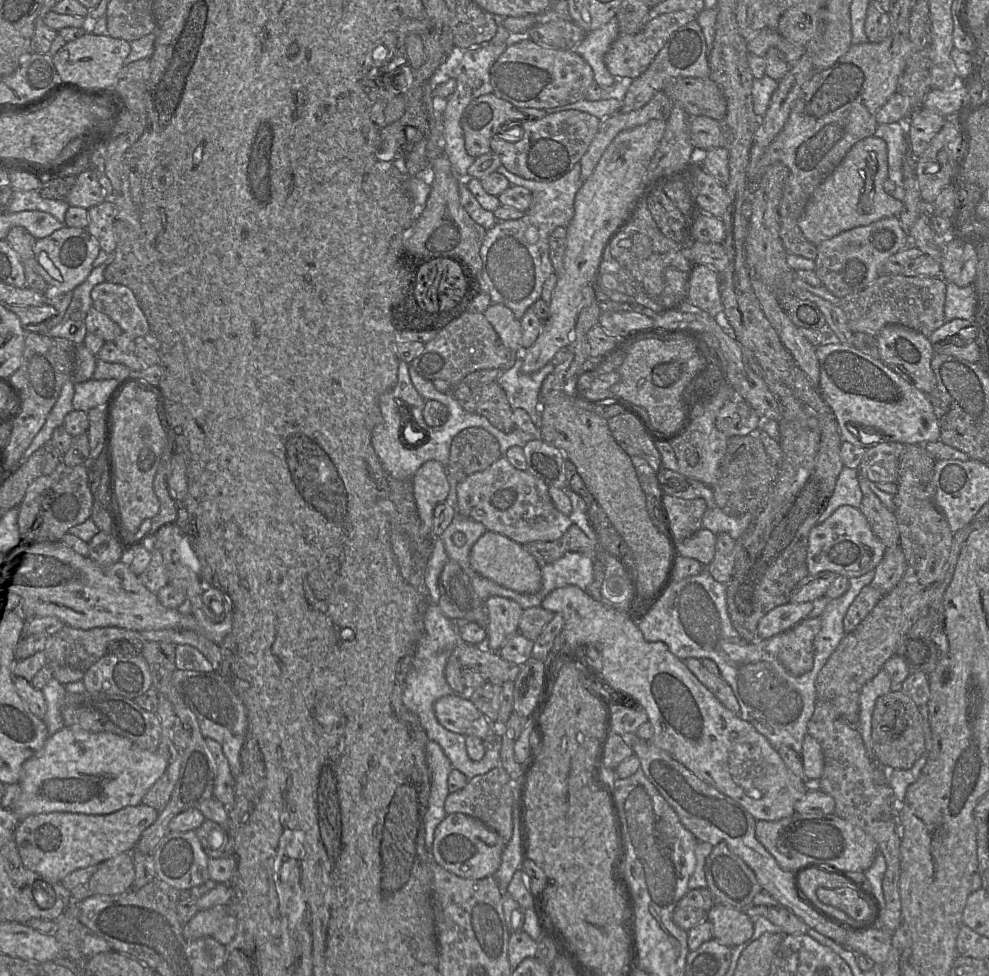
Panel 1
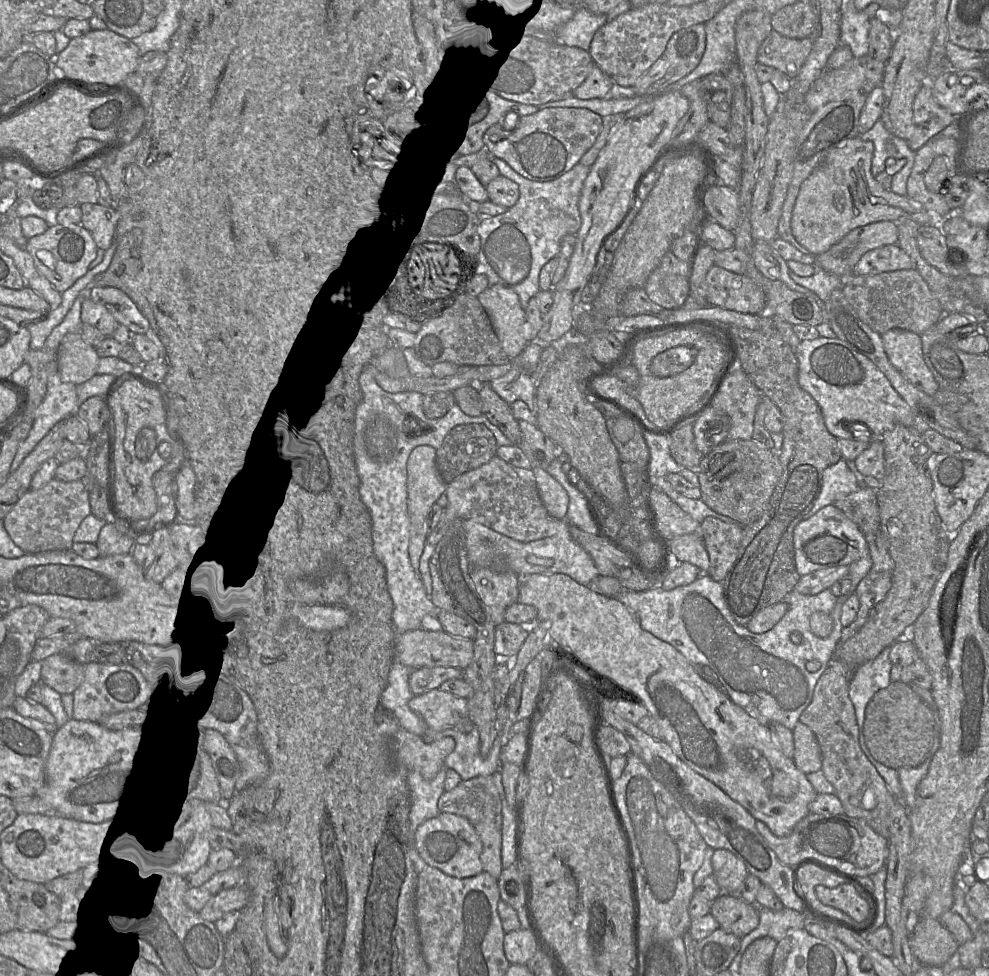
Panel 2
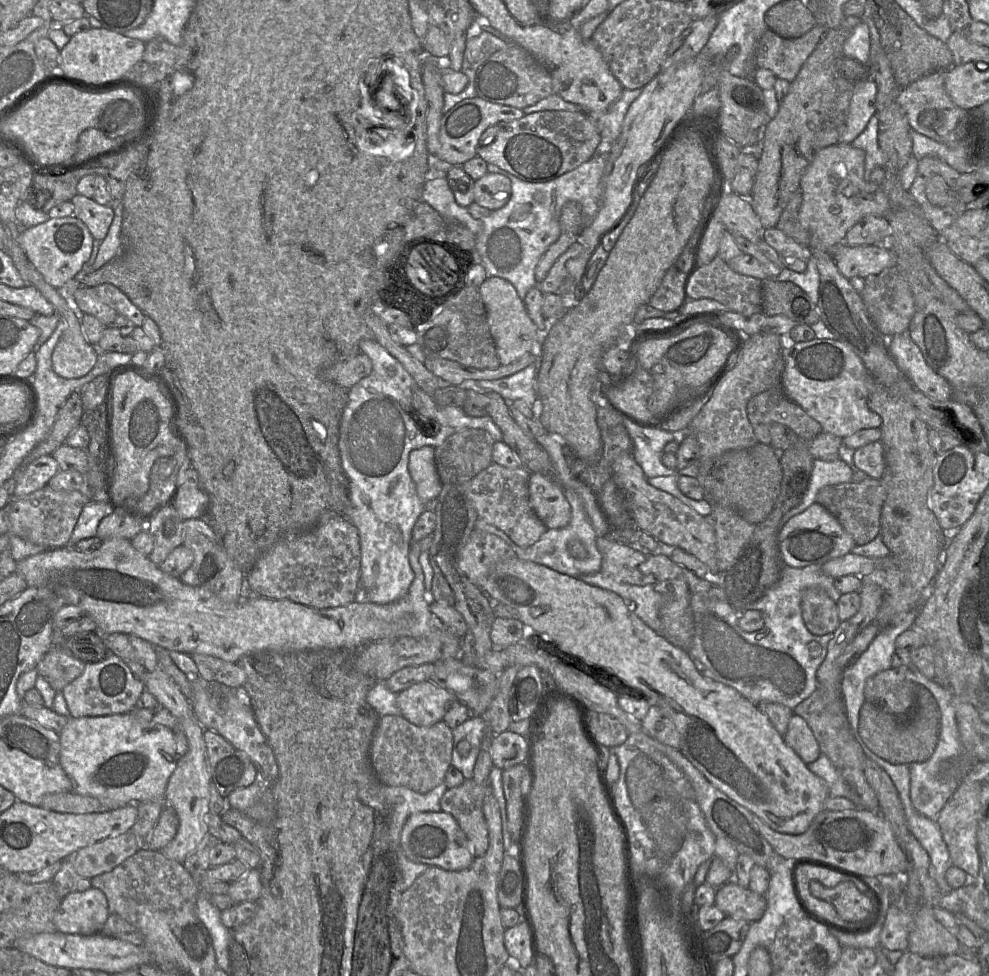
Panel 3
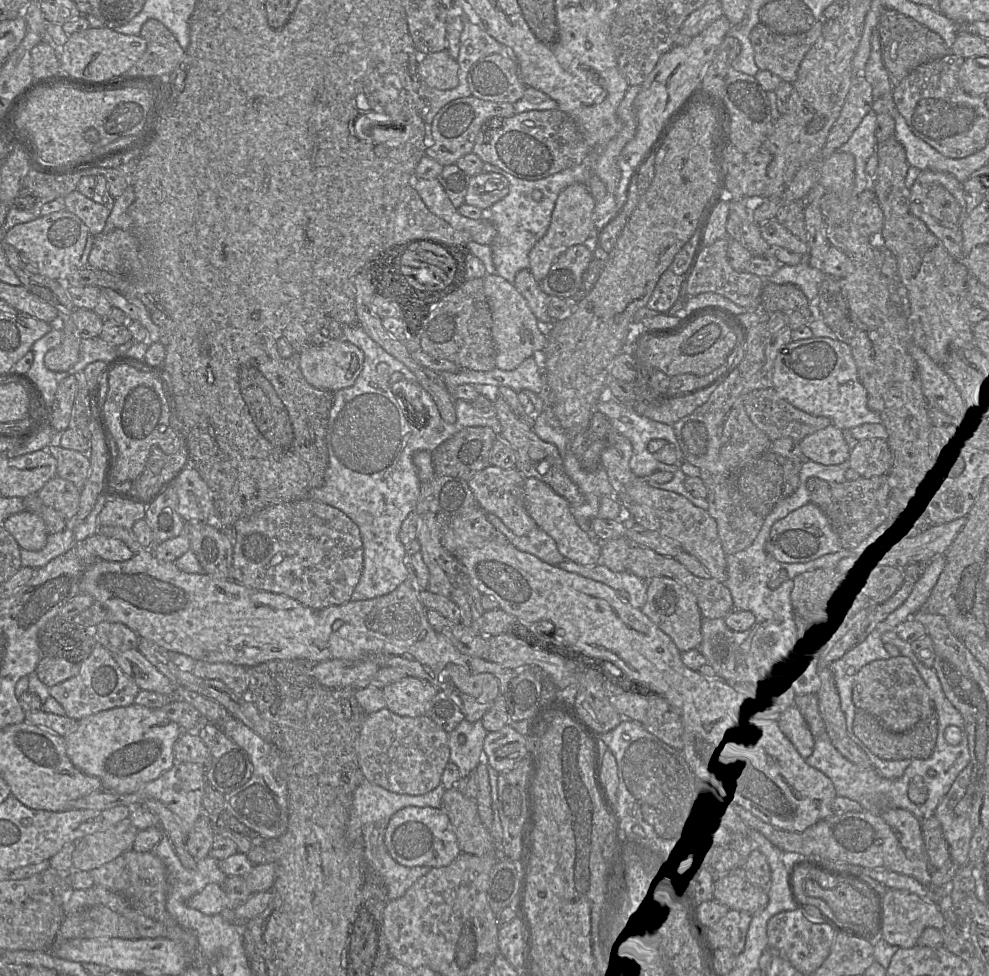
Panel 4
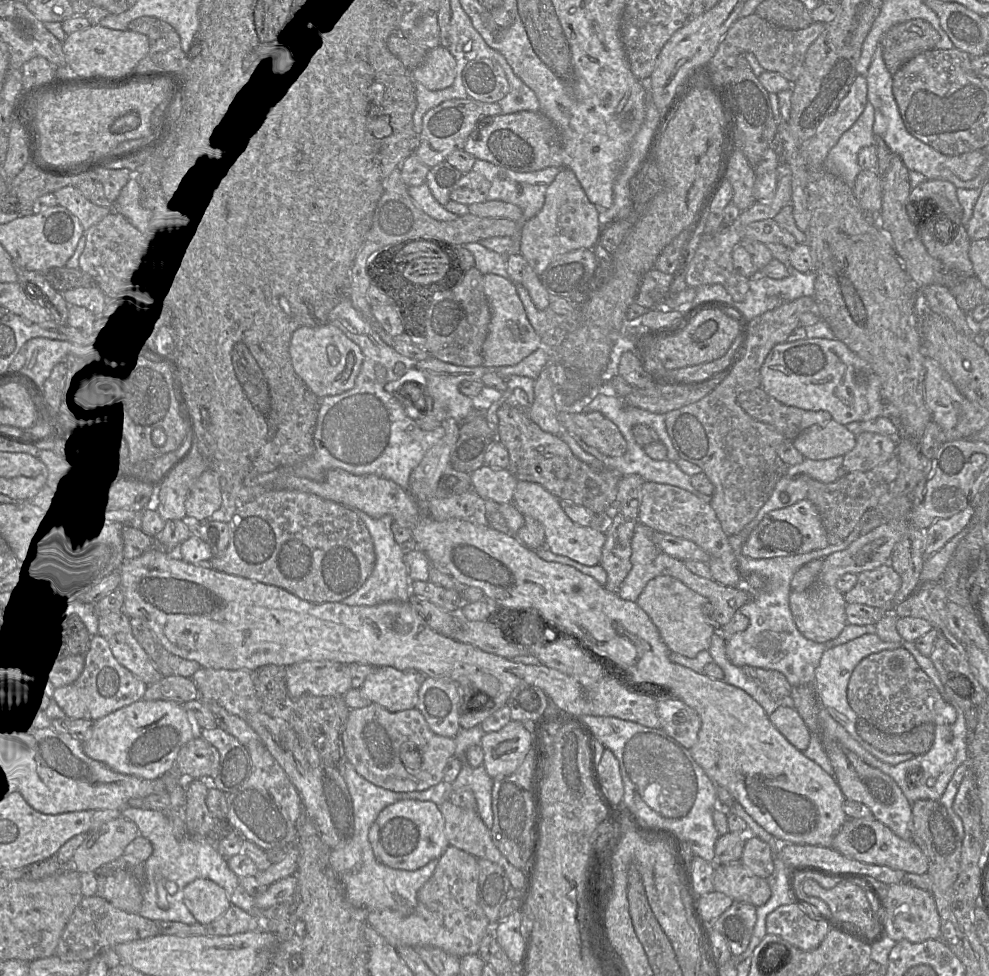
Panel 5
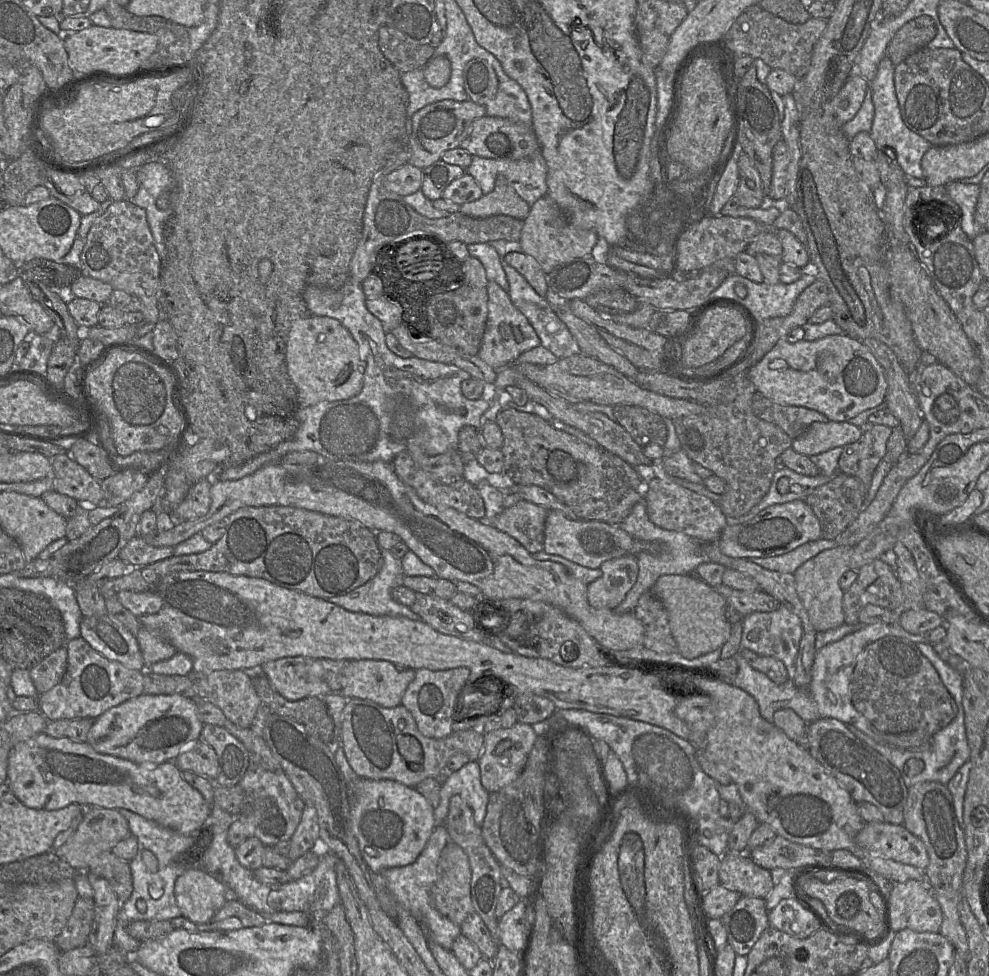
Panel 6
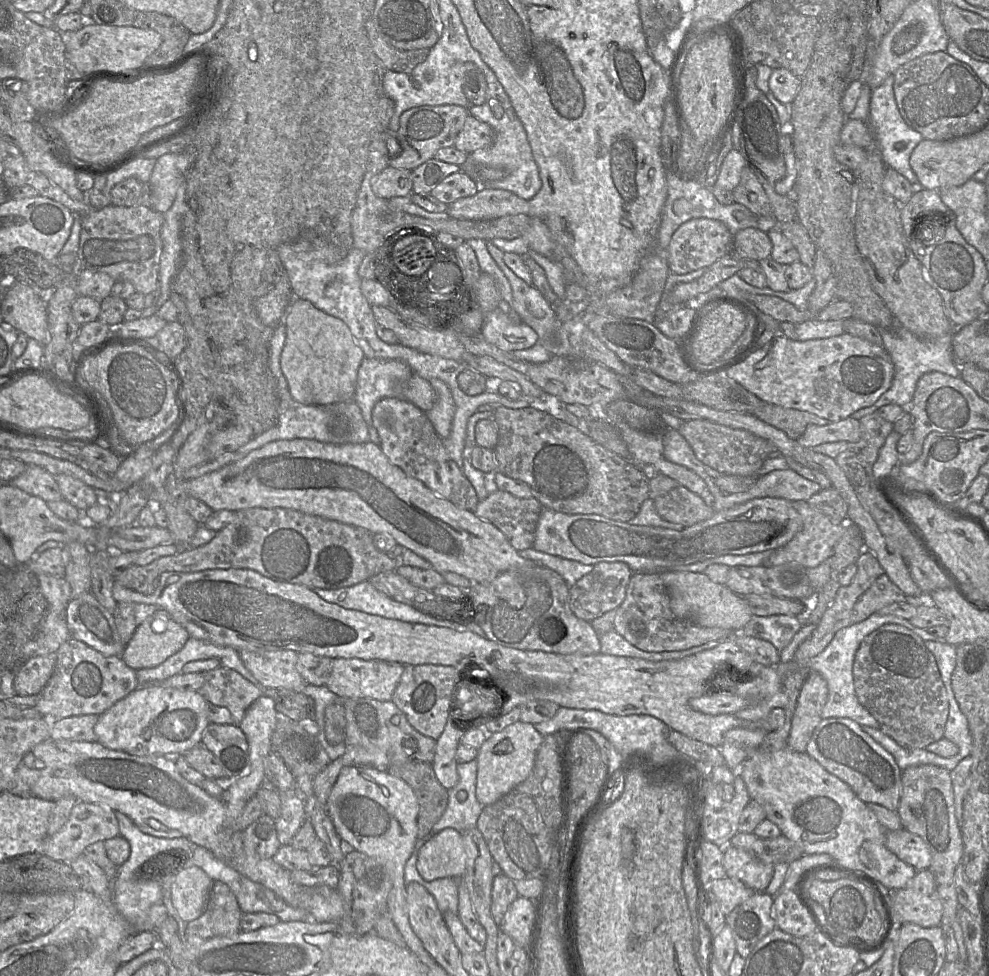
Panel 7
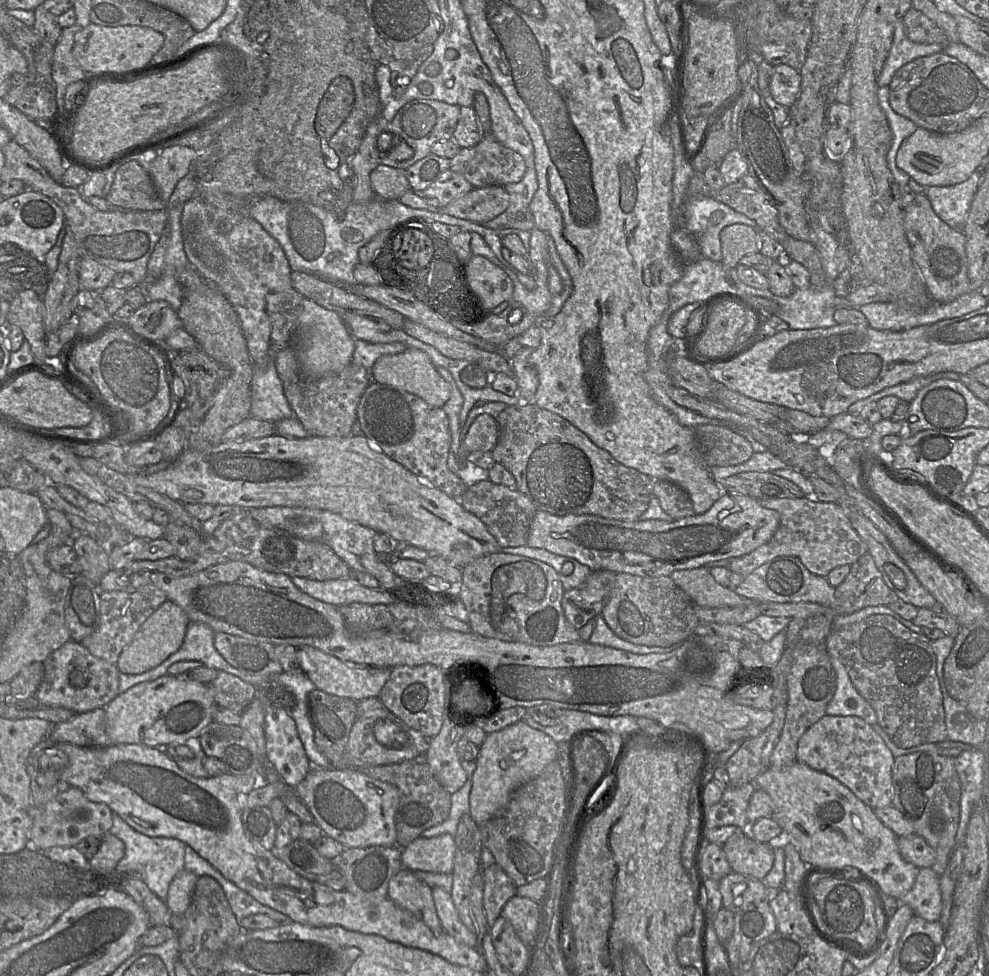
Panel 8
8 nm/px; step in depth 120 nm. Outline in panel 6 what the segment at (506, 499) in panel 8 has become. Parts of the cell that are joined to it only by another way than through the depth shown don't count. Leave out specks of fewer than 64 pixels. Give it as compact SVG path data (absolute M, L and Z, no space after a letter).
M522 499L505 508L490 523L534 554L543 551L547 513L544 507Z

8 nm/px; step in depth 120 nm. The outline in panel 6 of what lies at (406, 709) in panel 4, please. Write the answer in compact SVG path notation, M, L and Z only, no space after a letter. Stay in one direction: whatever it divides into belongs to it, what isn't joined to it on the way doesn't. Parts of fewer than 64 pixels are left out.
M373 659L347 661L343 670L344 685L339 692L346 698L368 699L386 708L396 707L401 705L408 685L415 678L416 670L395 666L390 661Z

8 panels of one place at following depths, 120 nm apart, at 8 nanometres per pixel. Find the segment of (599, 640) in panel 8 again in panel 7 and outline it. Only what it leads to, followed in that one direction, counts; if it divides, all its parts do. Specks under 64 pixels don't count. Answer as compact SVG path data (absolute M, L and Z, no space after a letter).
M613 628L600 636L600 653L613 656L640 658L649 661L677 660L704 650L712 649L720 642L722 641L711 641L687 650L647 652L632 645Z

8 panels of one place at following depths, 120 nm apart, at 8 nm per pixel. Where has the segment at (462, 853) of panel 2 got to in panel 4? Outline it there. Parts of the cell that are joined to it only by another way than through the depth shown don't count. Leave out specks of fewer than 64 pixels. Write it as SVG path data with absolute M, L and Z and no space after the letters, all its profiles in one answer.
M408 806L397 811L385 832L385 845L390 855L407 867L450 865L461 853L449 817L440 808Z

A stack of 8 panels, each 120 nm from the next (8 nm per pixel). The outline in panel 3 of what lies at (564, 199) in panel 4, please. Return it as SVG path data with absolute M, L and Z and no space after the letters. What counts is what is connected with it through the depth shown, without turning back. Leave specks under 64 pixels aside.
M568 201L561 210L559 219L561 235L541 257L535 268L536 283L539 284L547 276L557 258L573 244L582 230L583 211L580 203Z

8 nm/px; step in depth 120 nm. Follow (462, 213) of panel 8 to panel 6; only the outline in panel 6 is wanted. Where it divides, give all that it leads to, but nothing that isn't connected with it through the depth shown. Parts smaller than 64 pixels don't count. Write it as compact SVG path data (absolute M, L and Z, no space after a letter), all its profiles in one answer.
M499 175L492 192L483 194L477 200L462 204L460 212L474 218L507 215L524 220L530 208L531 205L516 193L515 189L507 183L507 179Z

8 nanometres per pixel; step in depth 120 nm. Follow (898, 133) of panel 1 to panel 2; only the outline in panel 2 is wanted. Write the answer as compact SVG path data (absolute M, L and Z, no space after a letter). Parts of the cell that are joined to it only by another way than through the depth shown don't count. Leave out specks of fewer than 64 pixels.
M881 119L859 137L874 143L872 175L876 177L886 171L892 176L890 190L898 195L907 195L907 181L913 169L916 151L908 147L907 141L888 132Z

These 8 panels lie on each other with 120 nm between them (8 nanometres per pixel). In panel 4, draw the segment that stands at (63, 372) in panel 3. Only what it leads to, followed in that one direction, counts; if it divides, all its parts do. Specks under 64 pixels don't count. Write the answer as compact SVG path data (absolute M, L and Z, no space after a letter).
M58 311L57 316L63 321L63 341L46 353L44 363L51 371L65 372L78 362L82 338L72 315Z

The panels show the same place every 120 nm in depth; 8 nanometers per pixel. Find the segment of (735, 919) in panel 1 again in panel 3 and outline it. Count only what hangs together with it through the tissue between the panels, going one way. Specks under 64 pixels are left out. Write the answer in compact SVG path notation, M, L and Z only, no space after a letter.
M729 881L716 889L714 905L725 916L751 923L763 916L766 897Z

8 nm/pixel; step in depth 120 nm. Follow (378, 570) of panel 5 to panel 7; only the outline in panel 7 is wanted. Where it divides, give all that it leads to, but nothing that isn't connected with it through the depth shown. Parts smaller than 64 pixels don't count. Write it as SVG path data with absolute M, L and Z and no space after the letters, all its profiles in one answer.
M369 581L340 589L312 589L321 599L342 608L407 623L466 630L462 620L437 618L376 590Z

